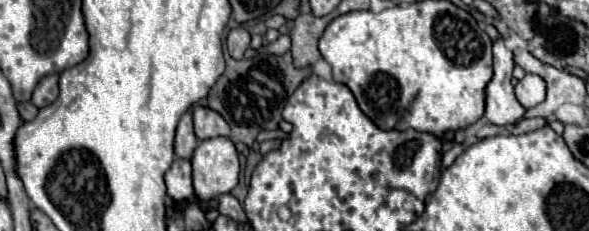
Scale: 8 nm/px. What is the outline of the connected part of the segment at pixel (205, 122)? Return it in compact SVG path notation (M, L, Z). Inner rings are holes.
M195 105L193 107L193 121L195 121L195 135L201 141L211 139L211 137L219 137L219 135L229 135L227 121L219 113L213 113L213 109L209 109L209 107Z

